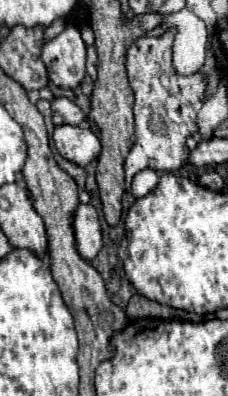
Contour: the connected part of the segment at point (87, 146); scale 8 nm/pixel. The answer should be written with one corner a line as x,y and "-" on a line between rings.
58,126
52,136
58,154
78,166
86,166
100,154
100,142
88,126

